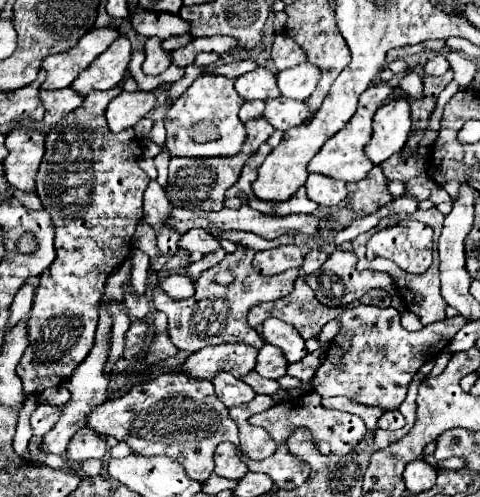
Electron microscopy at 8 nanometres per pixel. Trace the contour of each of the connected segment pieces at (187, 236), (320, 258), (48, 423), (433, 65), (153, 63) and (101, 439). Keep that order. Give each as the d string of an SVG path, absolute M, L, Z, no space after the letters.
M203 229L189 230L179 238L177 244L187 252L201 252L201 254L209 254L219 248L219 242Z
M311 248L311 250L307 252L305 260L303 260L303 272L305 272L305 274L315 272L325 260L327 260L327 252L323 252L323 250L319 250L319 248Z
M39 404L37 410L35 410L35 414L31 416L31 428L33 428L33 434L45 436L45 434L55 426L55 422L59 420L59 416L61 416L59 406Z
M437 54L437 56L431 58L423 68L425 68L425 74L441 76L441 74L445 74L445 72L449 70L449 62L447 62L447 58L445 58L443 54Z
M149 38L145 44L145 62L143 62L143 72L149 76L159 76L161 72L165 72L171 66L171 54L167 50L163 50L161 40Z
M81 428L67 448L67 460L69 462L83 462L87 458L103 458L107 454L107 442L105 436L91 432L91 428Z

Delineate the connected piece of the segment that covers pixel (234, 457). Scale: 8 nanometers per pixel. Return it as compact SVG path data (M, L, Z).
M223 442L215 452L215 474L231 480L241 480L249 472L247 464L239 458L235 444Z

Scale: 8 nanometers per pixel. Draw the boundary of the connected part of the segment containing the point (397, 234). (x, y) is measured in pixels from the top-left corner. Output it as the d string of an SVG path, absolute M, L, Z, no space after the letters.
M401 220L399 224L393 224L375 232L367 242L367 258L381 256L393 260L401 270L409 274L422 274L433 261L433 229L421 222L413 220Z

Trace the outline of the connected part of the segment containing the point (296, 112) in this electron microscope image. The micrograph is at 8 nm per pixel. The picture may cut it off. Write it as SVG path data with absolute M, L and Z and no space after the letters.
M285 96L267 98L263 116L267 118L267 122L273 128L285 132L287 128L293 128L307 118L307 106L305 106L305 102L291 100L291 98L285 98Z

